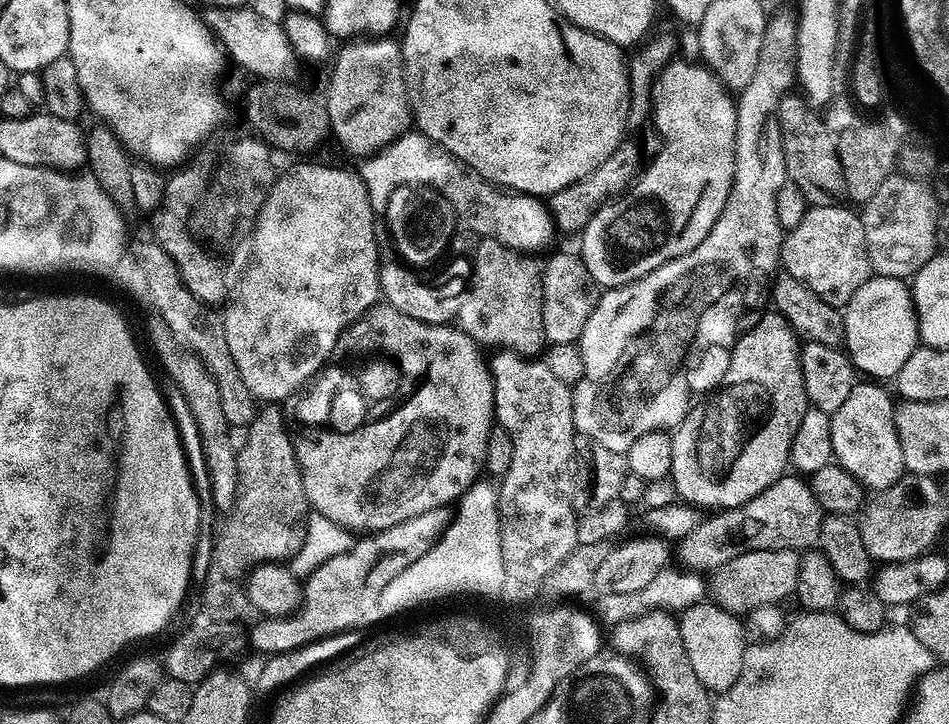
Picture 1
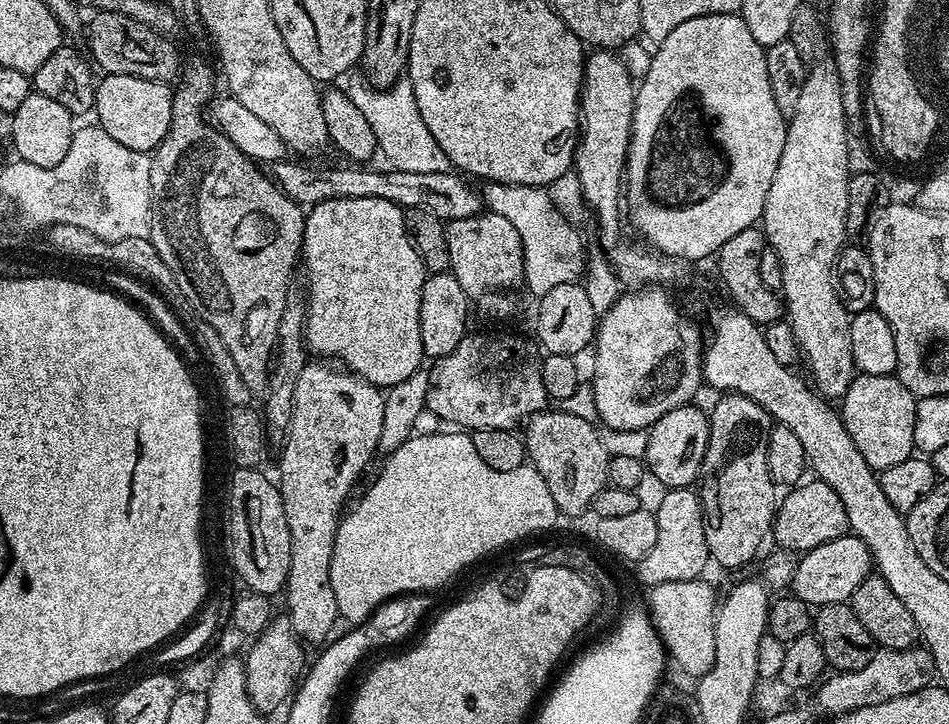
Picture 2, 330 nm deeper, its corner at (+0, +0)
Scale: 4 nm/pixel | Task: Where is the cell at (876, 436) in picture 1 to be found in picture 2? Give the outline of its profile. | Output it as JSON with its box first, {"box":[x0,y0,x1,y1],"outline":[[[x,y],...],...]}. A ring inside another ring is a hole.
{"box":[838,375,917,473],"outline":[[[857,375],[842,397],[838,411],[844,419],[846,434],[850,434],[858,454],[866,458],[877,473],[884,472],[898,462],[906,462],[914,455],[914,414],[917,397],[895,375]]]}

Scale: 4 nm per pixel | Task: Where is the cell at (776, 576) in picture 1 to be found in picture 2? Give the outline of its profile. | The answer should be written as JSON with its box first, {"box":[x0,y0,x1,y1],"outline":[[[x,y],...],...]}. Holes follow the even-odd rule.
{"box":[790,534,874,606],"outline":[[[845,534],[822,546],[814,546],[800,556],[790,592],[809,606],[842,604],[851,601],[855,590],[862,586],[864,580],[873,575],[873,572],[874,563],[867,545],[858,537]]]}

